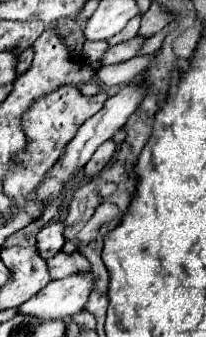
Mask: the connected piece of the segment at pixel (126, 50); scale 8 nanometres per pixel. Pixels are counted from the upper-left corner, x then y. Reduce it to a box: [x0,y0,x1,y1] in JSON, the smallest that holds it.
[101,36,147,64]

